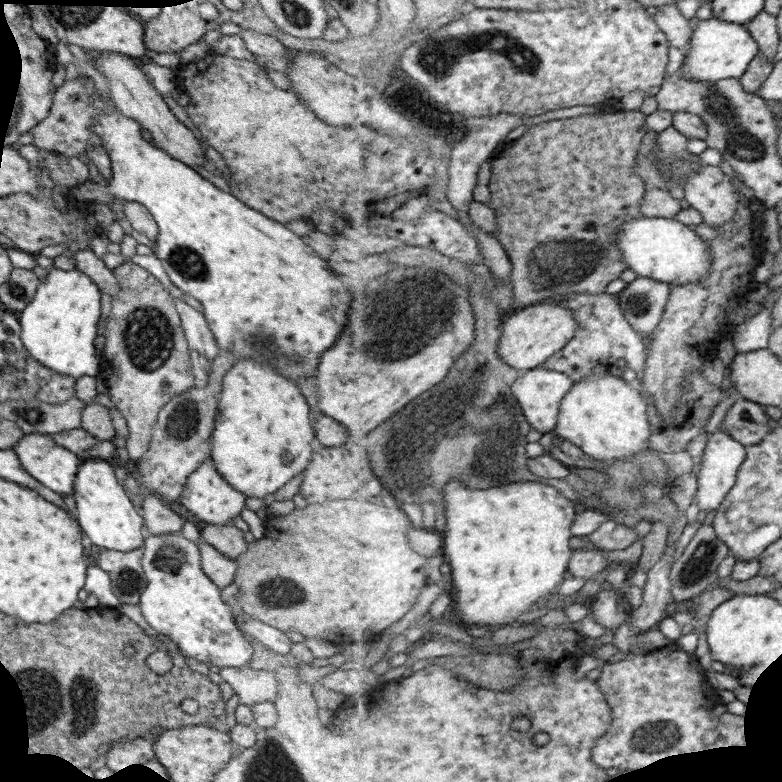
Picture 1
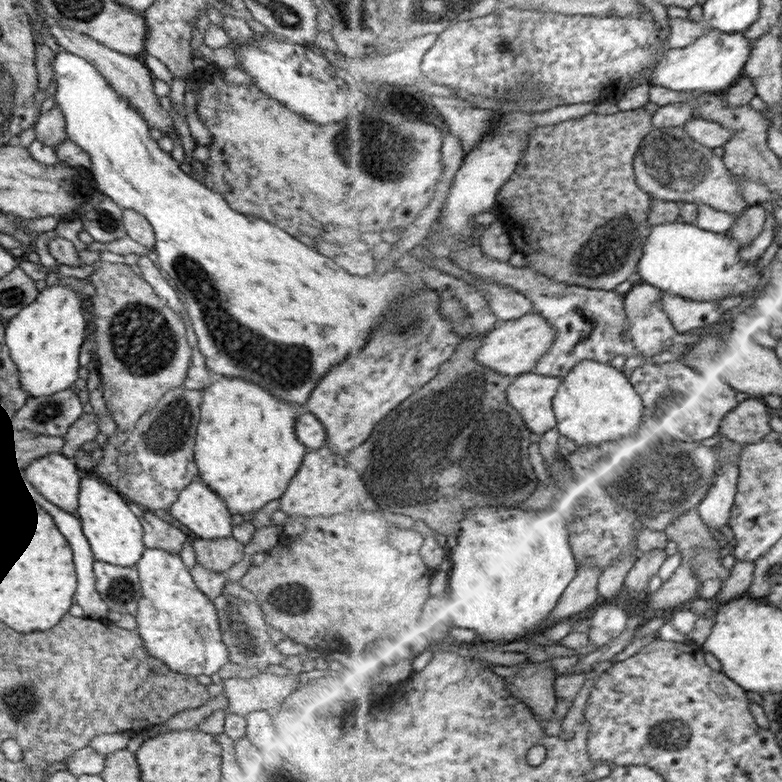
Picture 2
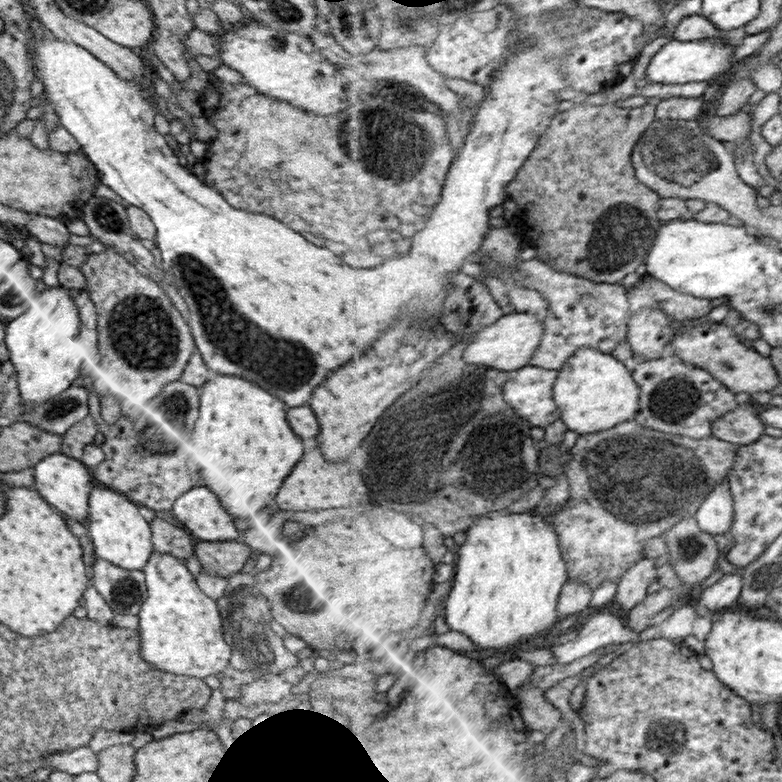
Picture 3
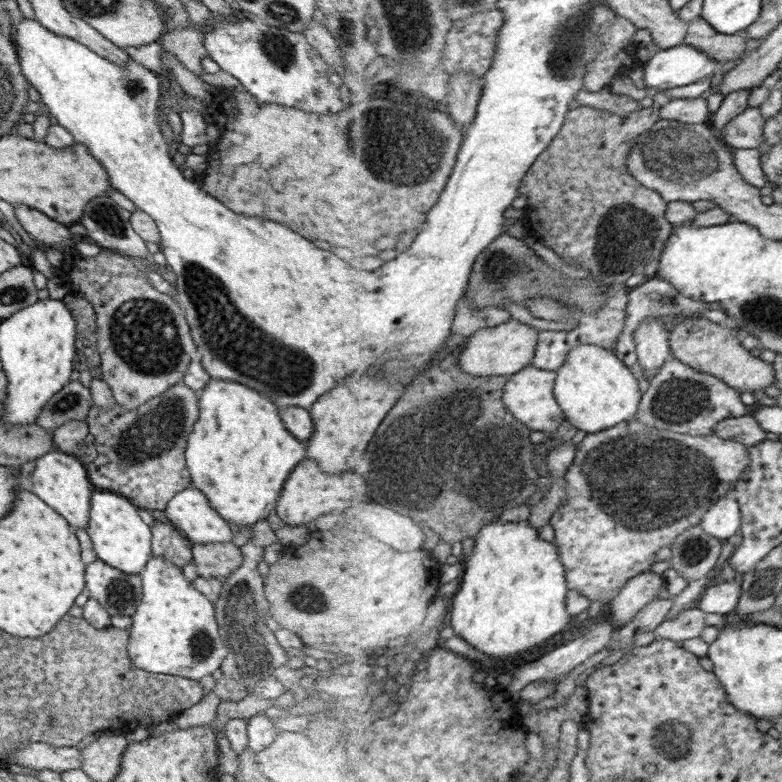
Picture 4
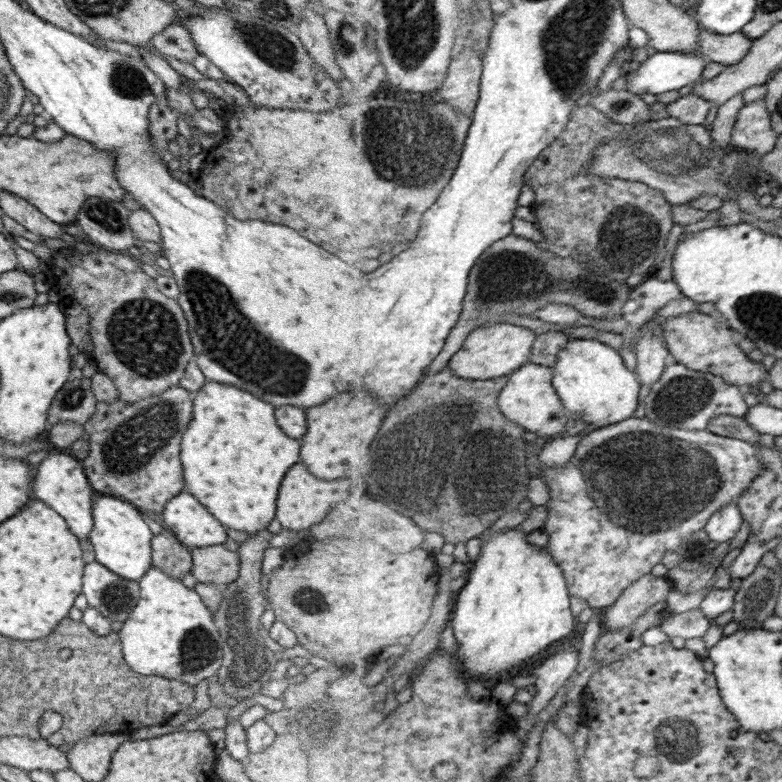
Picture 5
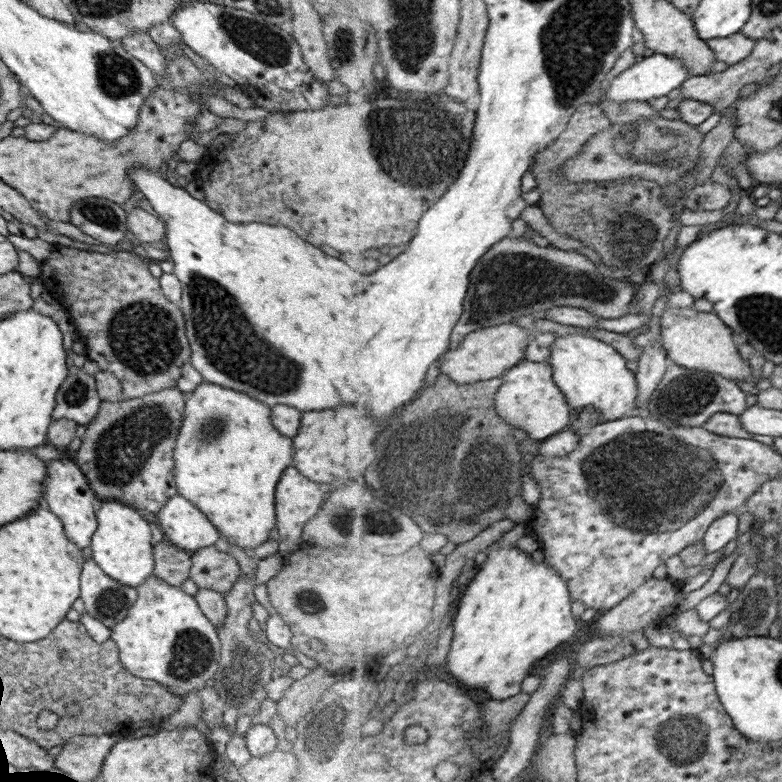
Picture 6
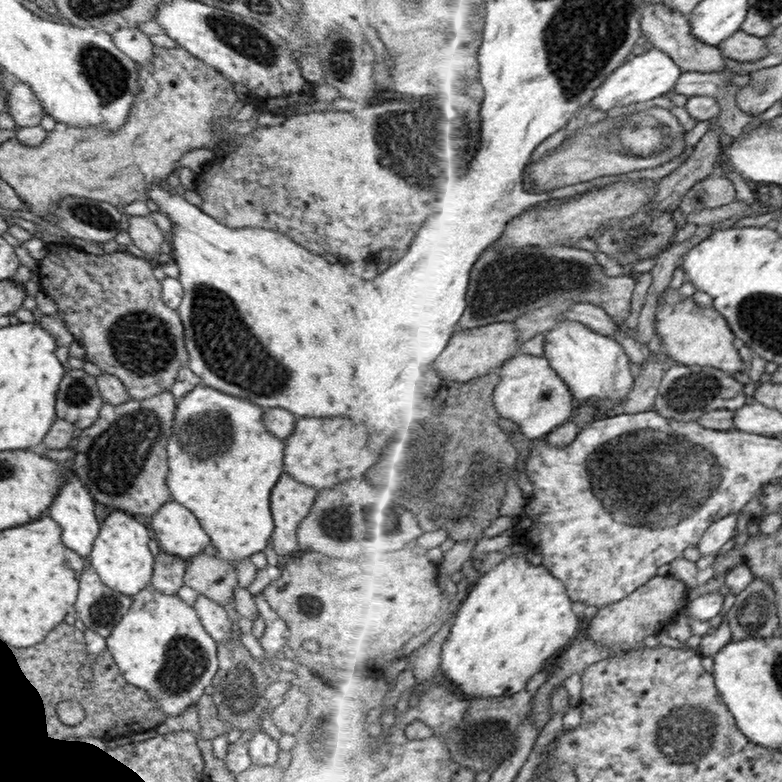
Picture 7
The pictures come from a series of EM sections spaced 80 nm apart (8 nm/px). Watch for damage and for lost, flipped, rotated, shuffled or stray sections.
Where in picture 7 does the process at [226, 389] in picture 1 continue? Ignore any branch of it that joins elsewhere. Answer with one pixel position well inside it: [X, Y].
[223, 463]

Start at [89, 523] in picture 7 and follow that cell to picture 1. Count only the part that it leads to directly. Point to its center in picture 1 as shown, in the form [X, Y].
[55, 467]

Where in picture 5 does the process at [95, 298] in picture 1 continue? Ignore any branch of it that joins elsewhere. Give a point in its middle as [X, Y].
[31, 346]

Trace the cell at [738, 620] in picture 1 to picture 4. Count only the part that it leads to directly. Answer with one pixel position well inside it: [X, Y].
[767, 669]

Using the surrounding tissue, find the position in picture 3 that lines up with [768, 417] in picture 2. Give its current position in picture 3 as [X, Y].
[761, 418]

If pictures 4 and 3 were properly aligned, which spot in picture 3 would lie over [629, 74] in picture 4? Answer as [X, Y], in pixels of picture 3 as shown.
[626, 72]

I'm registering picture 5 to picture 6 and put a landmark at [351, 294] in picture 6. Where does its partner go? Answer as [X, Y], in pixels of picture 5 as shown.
[351, 294]

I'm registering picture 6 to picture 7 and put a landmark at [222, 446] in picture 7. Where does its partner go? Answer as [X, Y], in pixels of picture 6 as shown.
[222, 443]

